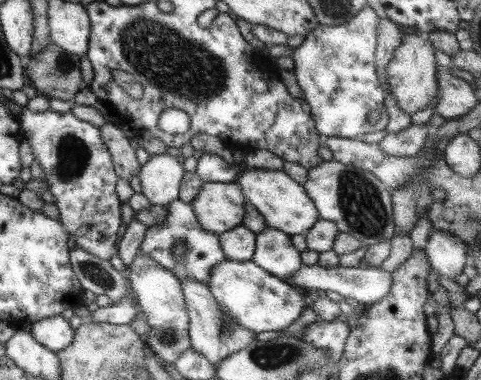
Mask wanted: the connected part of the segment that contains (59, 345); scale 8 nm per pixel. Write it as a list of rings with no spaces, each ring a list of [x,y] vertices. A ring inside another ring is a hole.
[[[60,315],[30,323],[30,332],[38,344],[53,352],[64,350],[73,338],[73,330],[68,325],[68,320]]]

